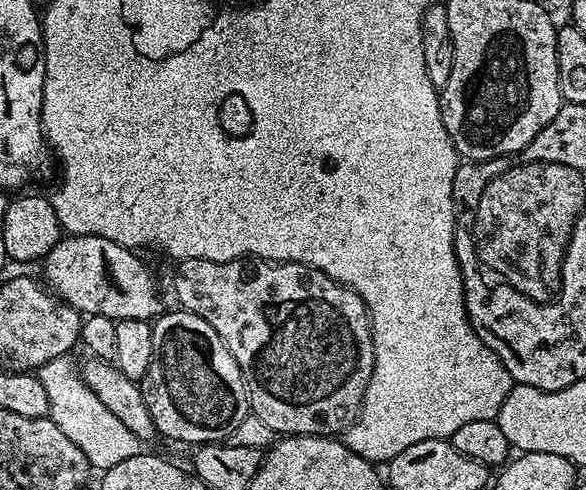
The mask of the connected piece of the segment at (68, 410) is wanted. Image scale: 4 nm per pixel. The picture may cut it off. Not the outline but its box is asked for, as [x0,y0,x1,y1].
[39,356,143,471]

